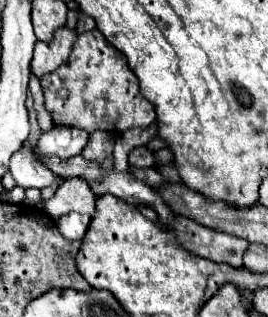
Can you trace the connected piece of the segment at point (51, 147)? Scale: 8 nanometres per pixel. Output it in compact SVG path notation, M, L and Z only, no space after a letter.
M54 126L52 130L40 134L36 150L46 158L50 156L72 158L82 152L86 142L88 142L86 130L72 128L72 126Z

